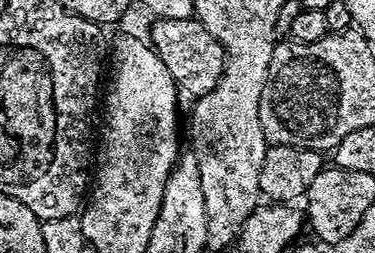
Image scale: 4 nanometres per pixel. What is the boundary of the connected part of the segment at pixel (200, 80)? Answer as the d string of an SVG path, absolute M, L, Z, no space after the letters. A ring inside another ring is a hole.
M195 16L186 19L166 19L161 17L153 20L150 44L156 50L162 63L166 63L166 71L175 79L181 94L189 93L192 99L206 95L218 87L224 74L226 58L222 43L206 31L206 27Z

